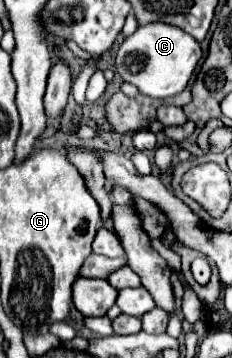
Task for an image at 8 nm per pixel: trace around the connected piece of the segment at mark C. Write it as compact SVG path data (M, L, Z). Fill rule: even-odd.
M154 22L154 24L140 26L130 38L122 42L116 56L116 72L122 76L124 82L134 84L140 94L164 100L168 96L180 94L188 86L200 58L202 58L202 48L190 34L178 30L176 26ZM132 62L140 64L138 74L130 72Z

